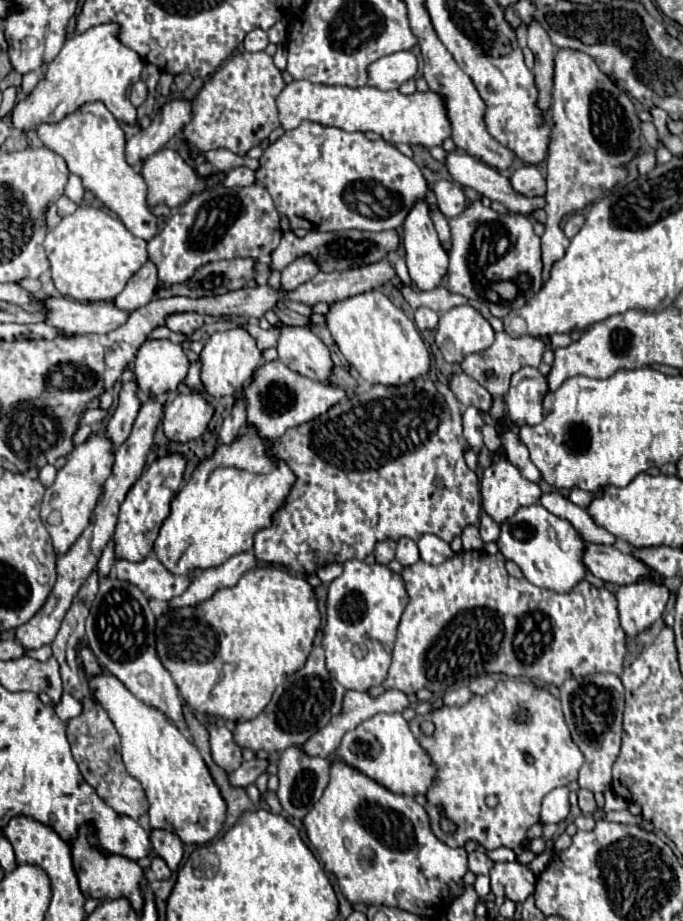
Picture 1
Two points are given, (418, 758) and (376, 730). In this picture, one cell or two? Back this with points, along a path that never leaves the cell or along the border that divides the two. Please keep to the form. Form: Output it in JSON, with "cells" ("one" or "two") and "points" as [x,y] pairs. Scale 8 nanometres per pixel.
{"cells":"one","points":[[409,763],[406,745]]}

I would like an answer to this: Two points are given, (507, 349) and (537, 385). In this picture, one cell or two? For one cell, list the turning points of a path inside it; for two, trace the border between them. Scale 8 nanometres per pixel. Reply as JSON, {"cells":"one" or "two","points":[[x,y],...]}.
{"cells":"two","points":[[503,398],[509,391],[514,373],[520,371],[522,367],[538,368]]}

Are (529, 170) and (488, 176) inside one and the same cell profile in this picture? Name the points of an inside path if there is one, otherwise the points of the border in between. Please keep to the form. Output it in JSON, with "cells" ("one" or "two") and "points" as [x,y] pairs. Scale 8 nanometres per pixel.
{"cells":"two","points":[[508,174],[511,188],[514,188],[514,191],[516,193],[519,193],[519,196],[529,198],[540,198],[544,196]]}

